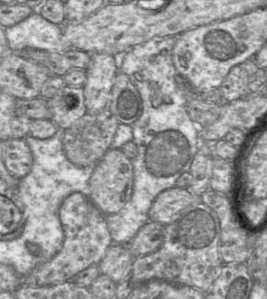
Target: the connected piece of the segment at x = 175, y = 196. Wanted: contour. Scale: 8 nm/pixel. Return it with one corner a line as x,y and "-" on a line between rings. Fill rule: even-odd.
173,187
166,189
158,194
151,205
148,212
149,221
165,226
186,207
199,202
200,197
186,188

